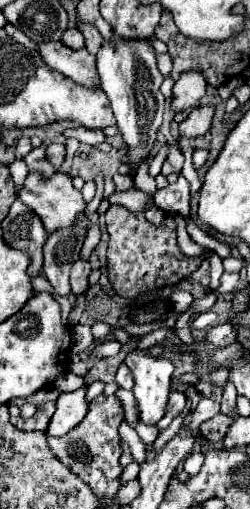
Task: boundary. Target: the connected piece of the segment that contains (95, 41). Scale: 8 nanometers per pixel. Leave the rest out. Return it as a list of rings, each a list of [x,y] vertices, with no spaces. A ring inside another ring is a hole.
[[[84,24],[84,26],[78,26],[80,32],[84,34],[86,38],[86,50],[90,54],[96,54],[100,48],[102,48],[102,34],[96,30],[96,26],[90,26],[90,24]]]

